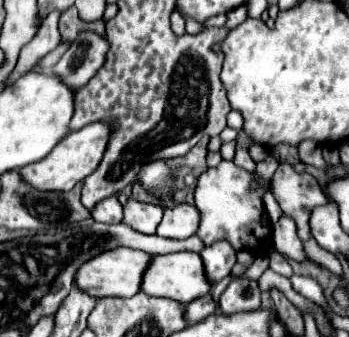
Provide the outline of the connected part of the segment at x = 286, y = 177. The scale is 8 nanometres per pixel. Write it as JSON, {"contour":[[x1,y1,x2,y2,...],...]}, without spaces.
{"contour":[[280,162,272,176,272,194,282,212,296,222,298,238,310,240,310,214,316,206,328,202,326,192,310,174,298,174,288,162]]}

